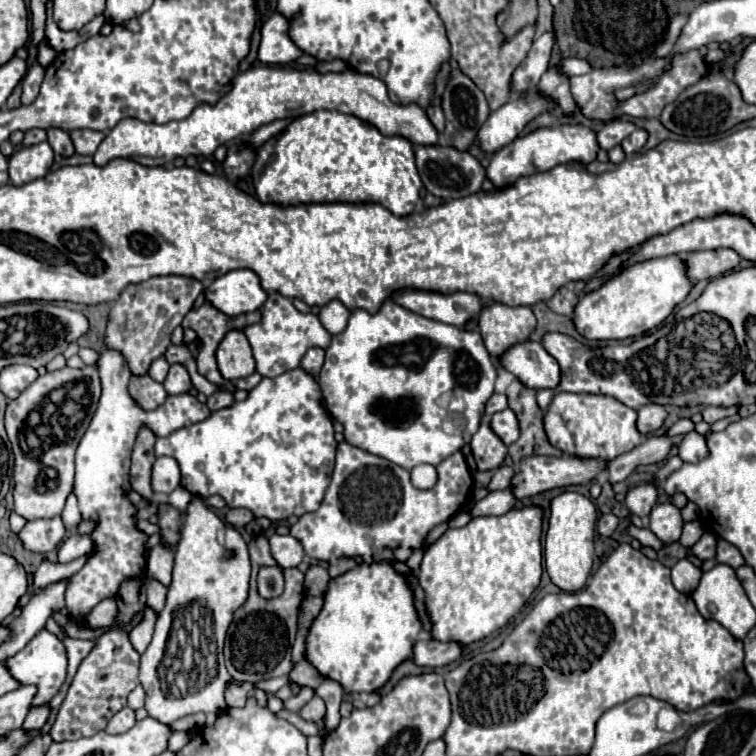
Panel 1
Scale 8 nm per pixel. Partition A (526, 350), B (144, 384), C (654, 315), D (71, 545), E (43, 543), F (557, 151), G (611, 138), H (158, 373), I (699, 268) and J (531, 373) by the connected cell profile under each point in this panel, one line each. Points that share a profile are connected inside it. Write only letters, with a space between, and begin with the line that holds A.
A J
B
C
D
E
F
G
H
I

